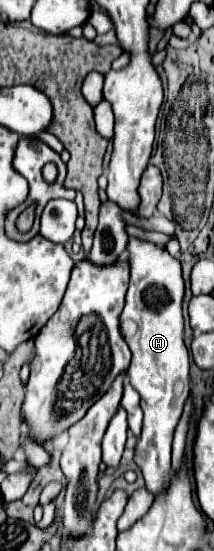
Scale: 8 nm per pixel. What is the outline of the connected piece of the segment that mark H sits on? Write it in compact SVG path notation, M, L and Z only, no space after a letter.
M129 239L127 251L131 281L121 313L121 333L133 353L129 377L141 395L141 409L145 413L143 431L135 445L135 463L145 477L147 489L157 495L169 481L173 431L189 397L189 349L183 341L185 279L181 263L161 245Z

